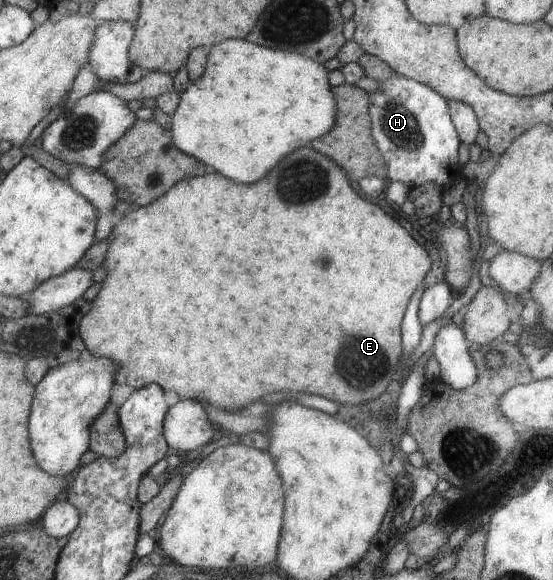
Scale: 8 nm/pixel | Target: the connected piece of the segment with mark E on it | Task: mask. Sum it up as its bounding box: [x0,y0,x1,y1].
[80,145,431,412]

